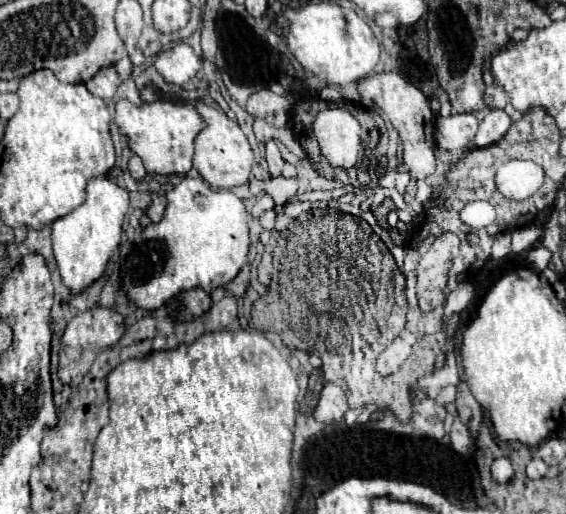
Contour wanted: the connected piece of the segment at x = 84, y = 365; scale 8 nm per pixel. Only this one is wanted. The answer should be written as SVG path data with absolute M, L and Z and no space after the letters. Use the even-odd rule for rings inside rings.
M90 308L84 314L78 314L76 318L72 318L66 326L66 332L62 336L62 348L60 348L60 368L58 368L58 376L64 384L68 386L78 386L80 380L86 376L90 364L96 360L96 356L116 344L116 340L120 340L120 336L124 334L124 316L118 314L112 308Z

